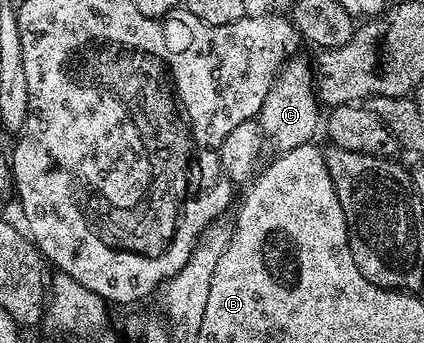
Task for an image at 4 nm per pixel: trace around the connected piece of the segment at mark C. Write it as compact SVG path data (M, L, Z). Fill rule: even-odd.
M288 59L275 75L269 95L261 103L258 115L259 129L263 132L266 144L279 153L287 153L293 147L301 147L312 140L315 132L321 129L321 102L313 88L313 69L303 61Z

